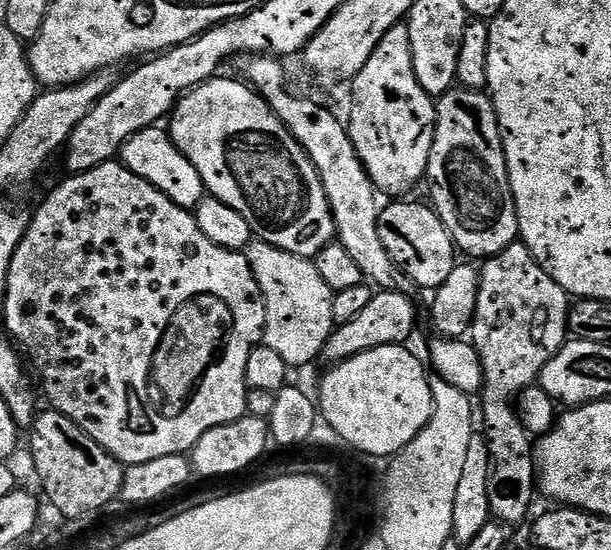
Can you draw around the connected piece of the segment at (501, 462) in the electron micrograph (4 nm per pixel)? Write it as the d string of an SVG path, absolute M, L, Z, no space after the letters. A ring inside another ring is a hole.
M515 242L509 244L500 254L489 257L481 265L480 294L476 302L474 322L468 333L474 349L482 363L484 387L481 399L486 399L486 409L480 412L480 420L486 423L484 435L490 446L490 481L488 482L488 502L490 514L495 521L507 526L518 524L530 512L536 496L536 465L532 451L532 437L526 431L517 411L512 407L518 393L525 388L533 388L538 384L538 376L552 362L562 345L568 339L570 323L571 297L548 275L534 260L534 255L526 249L525 244Z

